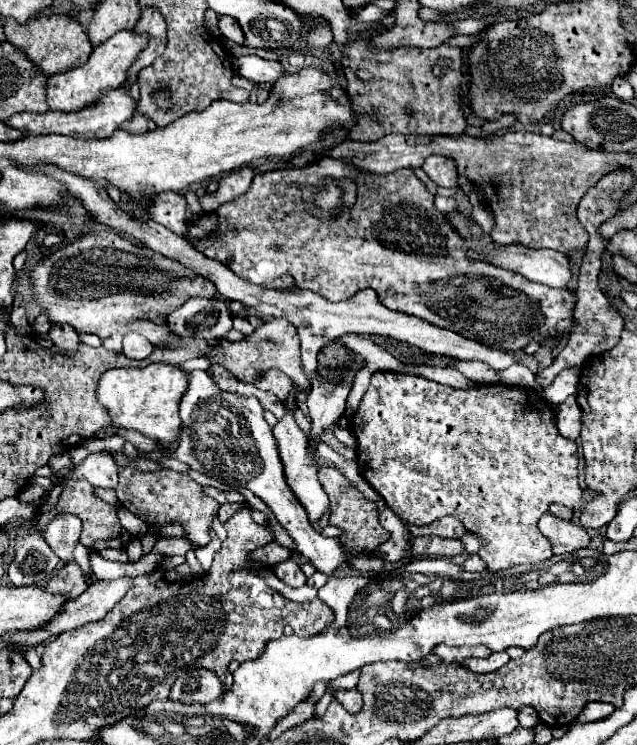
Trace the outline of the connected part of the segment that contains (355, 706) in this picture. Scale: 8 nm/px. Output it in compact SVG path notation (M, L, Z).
M357 689L337 691L337 693L335 693L335 699L337 699L345 709L349 709L349 713L359 713L359 709L363 707L363 699L361 699L361 693L359 693Z

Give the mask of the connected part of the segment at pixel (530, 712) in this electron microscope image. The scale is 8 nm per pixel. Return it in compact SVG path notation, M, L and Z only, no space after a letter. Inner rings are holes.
M523 705L523 707L519 709L519 721L521 721L521 725L523 725L523 727L531 729L531 727L535 727L535 725L537 725L539 717L537 717L535 709L531 709L529 705Z

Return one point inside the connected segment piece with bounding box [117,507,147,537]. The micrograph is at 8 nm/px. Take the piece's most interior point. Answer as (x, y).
(133, 524)

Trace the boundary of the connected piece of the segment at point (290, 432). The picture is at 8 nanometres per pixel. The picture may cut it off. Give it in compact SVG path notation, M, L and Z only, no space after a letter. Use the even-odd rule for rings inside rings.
M293 389L287 395L287 399L283 401L283 407L285 407L285 415L273 427L273 435L279 445L279 455L281 455L281 461L285 467L285 479L287 479L287 485L291 487L291 491L295 493L295 497L299 499L299 503L303 505L303 509L307 511L311 523L315 523L327 513L329 499L327 499L325 491L321 489L321 483L317 481L317 461L315 461L315 453L311 453L311 449L307 449L307 433L297 425L297 421L293 417L293 413L299 409L297 407L297 389Z

